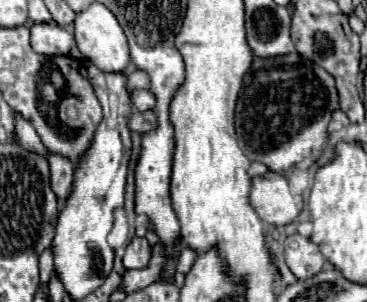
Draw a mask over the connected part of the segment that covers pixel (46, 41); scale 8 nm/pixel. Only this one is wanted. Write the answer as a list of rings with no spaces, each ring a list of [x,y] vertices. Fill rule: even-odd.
[[[38,23],[30,27],[32,49],[42,55],[70,55],[76,45],[74,35],[56,23]]]

